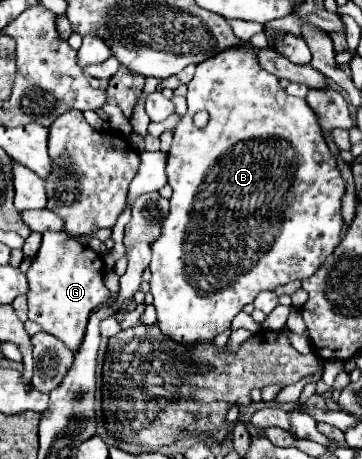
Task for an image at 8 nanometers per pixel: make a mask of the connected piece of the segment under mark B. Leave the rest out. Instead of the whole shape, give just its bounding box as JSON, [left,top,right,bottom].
[150,42,346,348]

